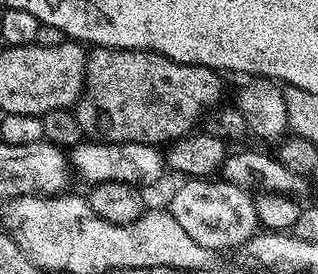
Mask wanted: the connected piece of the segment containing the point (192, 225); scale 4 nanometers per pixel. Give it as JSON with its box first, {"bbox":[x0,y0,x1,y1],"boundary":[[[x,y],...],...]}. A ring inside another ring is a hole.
{"bbox":[170,178,257,252],"boundary":[[[194,178],[181,183],[172,194],[170,213],[192,239],[202,244],[202,248],[213,252],[232,250],[235,246],[237,249],[257,233],[256,204],[249,191],[238,188],[227,180]]]}

